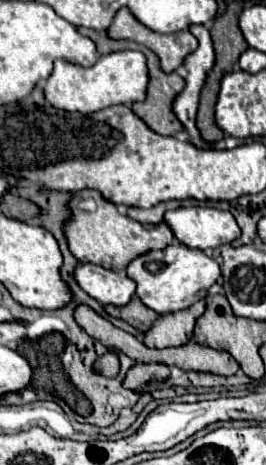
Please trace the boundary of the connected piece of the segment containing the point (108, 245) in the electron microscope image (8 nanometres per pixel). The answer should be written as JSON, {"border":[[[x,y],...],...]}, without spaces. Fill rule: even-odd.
{"border":[[[97,194],[97,208],[93,212],[71,210],[71,216],[63,222],[63,234],[67,238],[71,254],[79,262],[99,264],[113,272],[123,270],[139,254],[145,254],[149,250],[163,250],[173,240],[173,232],[165,222],[155,226],[139,224],[127,216],[121,216],[115,204],[103,200],[99,194]]]}

